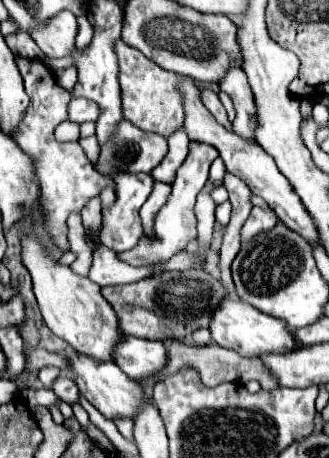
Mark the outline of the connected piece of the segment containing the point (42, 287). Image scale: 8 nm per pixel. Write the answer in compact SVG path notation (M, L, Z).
M28 223L22 231L22 243L24 243L24 265L28 267L32 281L34 281L34 293L42 311L42 317L50 331L64 339L76 353L84 353L86 357L96 357L96 361L114 361L112 353L118 343L122 343L124 333L120 329L118 317L108 305L108 301L102 297L100 287L92 283L88 277L76 275L70 267L58 265L54 257L48 255L48 251L36 241L32 233L28 233Z

